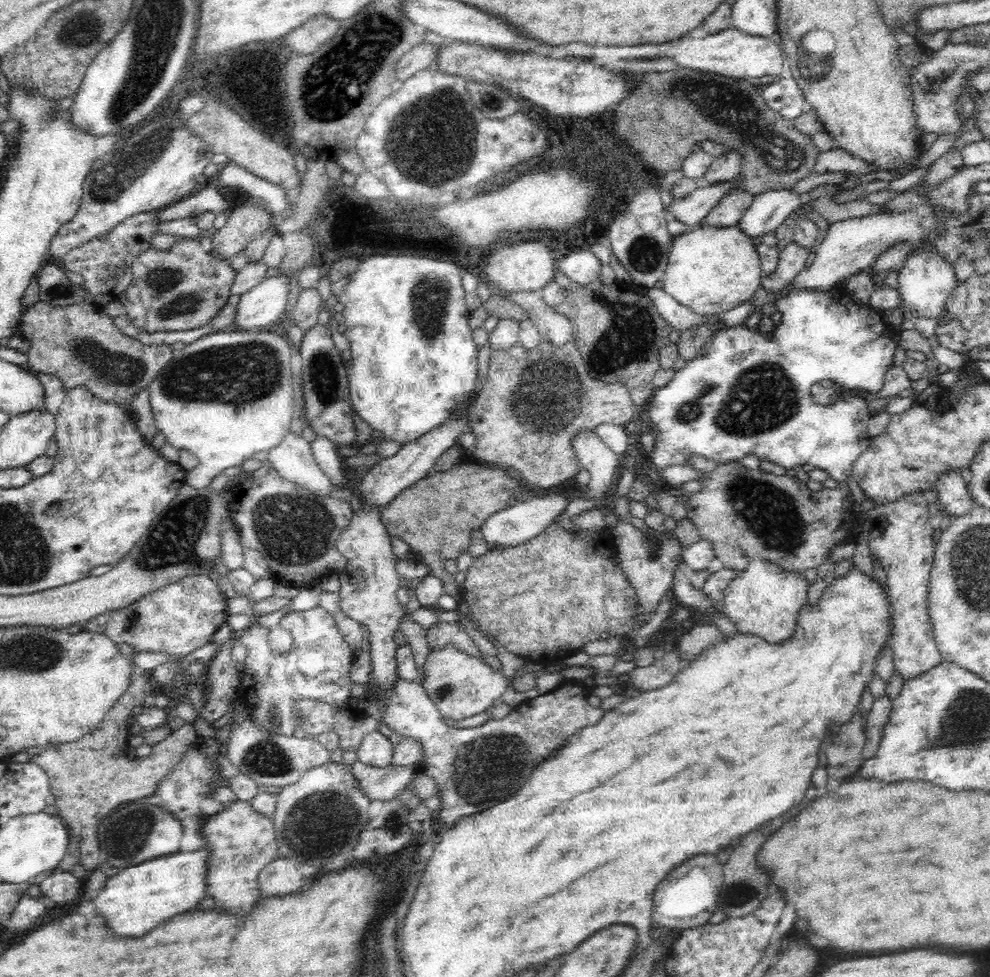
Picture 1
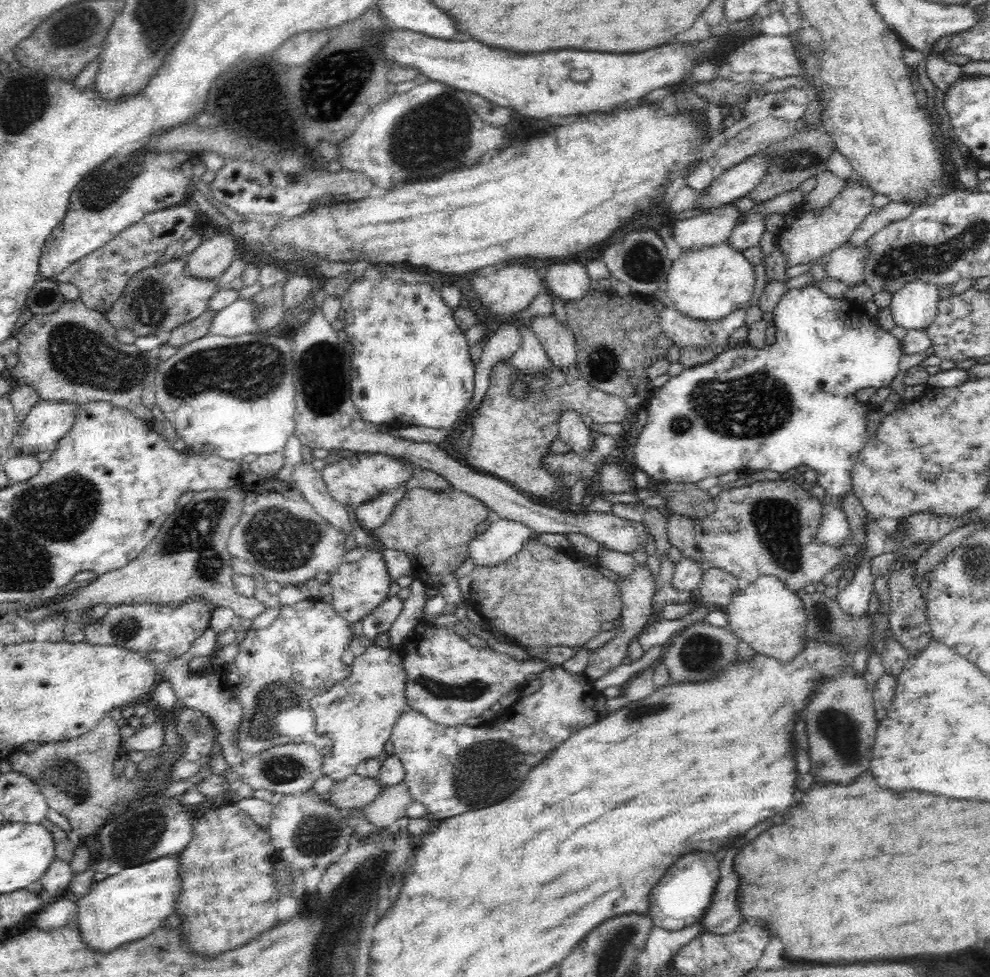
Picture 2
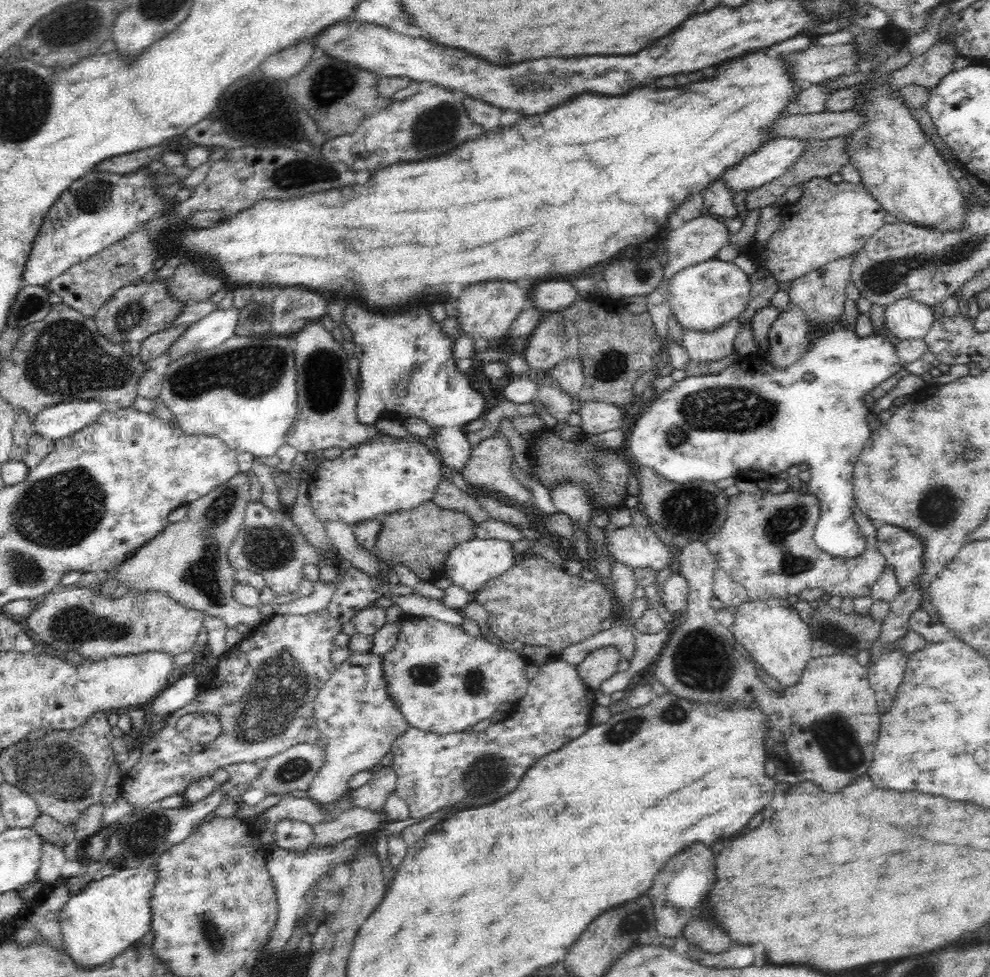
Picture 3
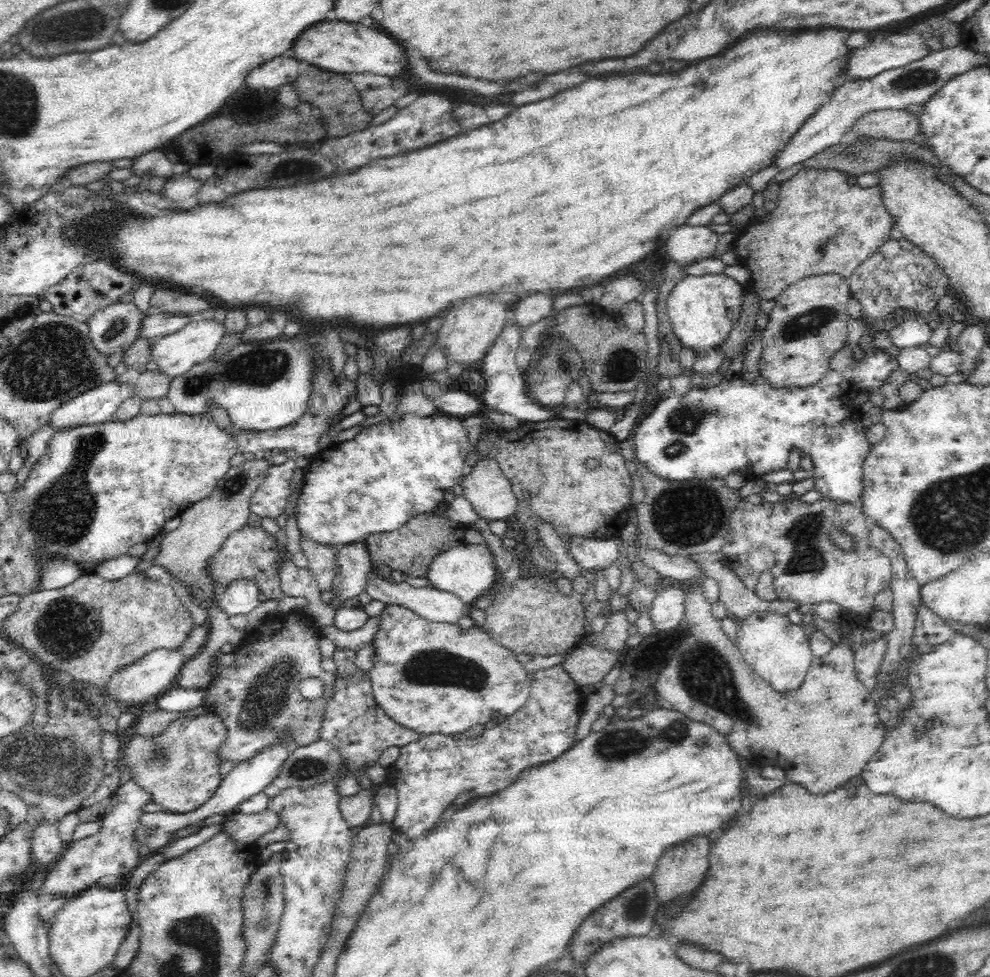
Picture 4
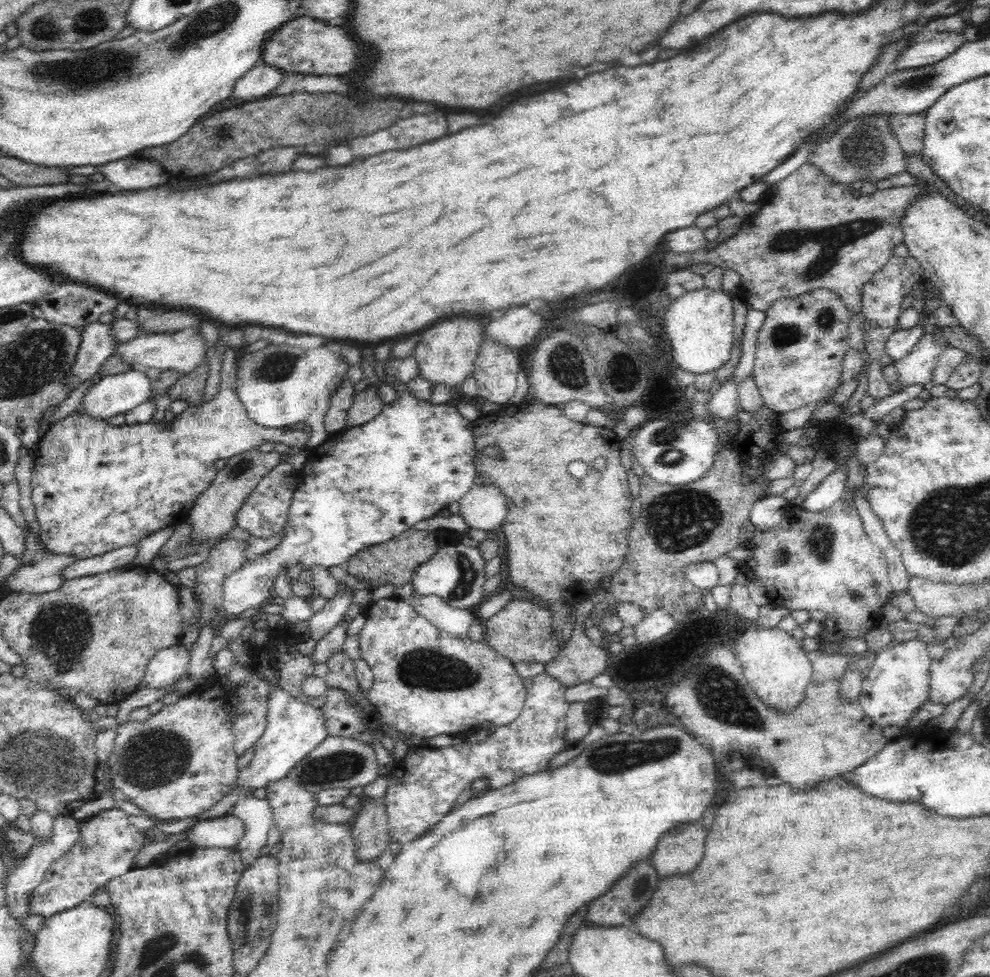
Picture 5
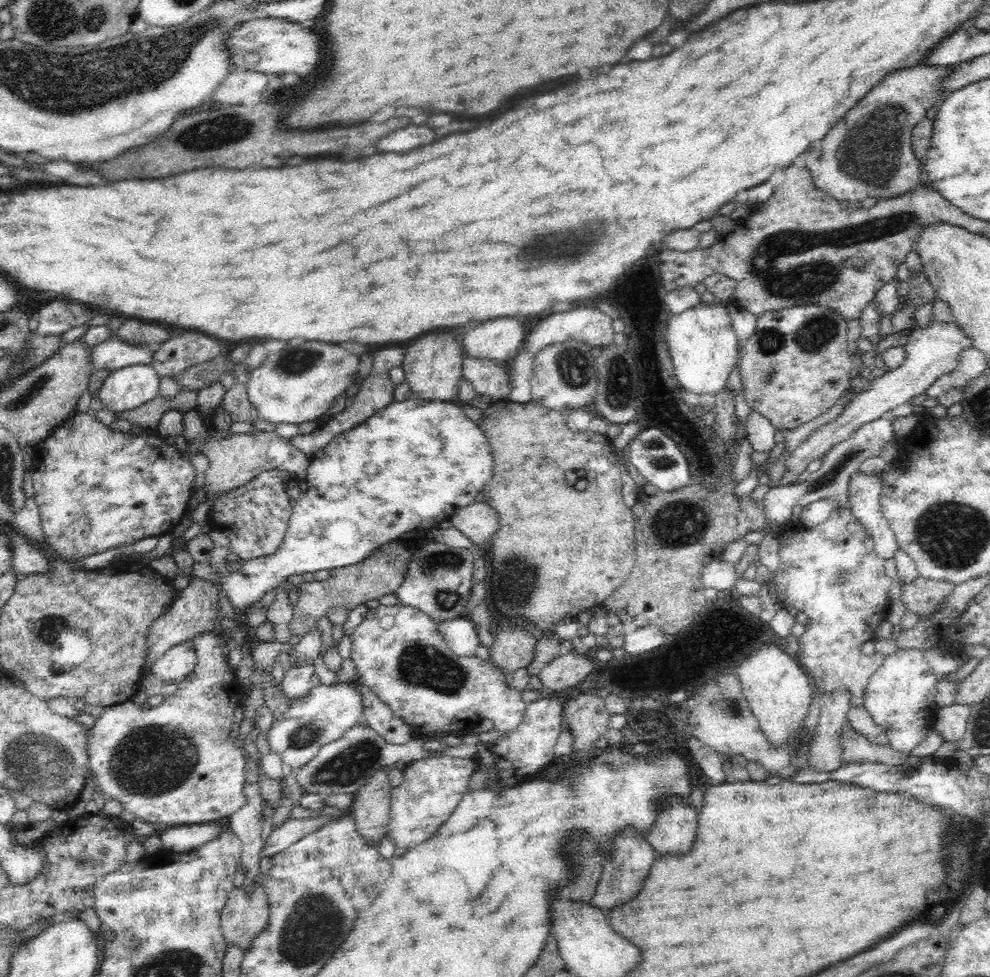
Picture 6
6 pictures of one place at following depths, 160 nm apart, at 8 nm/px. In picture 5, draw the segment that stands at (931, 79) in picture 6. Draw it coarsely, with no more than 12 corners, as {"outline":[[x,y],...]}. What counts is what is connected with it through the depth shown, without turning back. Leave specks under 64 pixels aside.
{"outline":[[887,120],[846,121],[807,162],[836,184],[908,172]]}

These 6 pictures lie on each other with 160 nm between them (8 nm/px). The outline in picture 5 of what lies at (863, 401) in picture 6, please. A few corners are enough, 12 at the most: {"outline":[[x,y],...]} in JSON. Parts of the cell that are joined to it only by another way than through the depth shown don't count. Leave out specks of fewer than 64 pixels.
{"outline":[[924,333],[908,356],[893,362],[904,388],[930,382],[949,343]]}

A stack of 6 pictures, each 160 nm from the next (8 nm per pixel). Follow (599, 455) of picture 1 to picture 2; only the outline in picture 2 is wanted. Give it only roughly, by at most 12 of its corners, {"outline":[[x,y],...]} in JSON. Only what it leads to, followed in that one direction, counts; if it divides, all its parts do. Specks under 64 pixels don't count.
{"outline":[[574,410],[562,413],[558,437],[584,456],[594,432]]}

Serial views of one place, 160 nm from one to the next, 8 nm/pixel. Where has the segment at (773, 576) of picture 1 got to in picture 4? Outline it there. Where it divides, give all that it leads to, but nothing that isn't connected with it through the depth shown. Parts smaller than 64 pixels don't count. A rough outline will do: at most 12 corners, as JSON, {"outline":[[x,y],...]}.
{"outline":[[787,615],[737,622],[735,643],[776,692],[800,688],[816,657]]}

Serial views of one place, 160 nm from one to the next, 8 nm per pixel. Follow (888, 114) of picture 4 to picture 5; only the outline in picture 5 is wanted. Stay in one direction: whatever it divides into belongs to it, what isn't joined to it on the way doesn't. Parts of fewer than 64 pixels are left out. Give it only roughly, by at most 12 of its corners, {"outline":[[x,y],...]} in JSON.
{"outline":[[894,115],[888,120],[905,154],[923,154],[925,118]]}

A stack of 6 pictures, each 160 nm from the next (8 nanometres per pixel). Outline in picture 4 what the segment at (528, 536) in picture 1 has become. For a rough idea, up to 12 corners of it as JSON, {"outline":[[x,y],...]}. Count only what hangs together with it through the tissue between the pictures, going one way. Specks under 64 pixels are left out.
{"outline":[[484,543],[436,555],[425,577],[471,607],[497,580]]}

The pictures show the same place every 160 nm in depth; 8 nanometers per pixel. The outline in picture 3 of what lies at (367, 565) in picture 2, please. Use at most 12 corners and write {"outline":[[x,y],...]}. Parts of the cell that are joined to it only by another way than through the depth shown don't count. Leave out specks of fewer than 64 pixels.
{"outline":[[350,566],[336,579],[328,611],[341,624],[387,589]]}

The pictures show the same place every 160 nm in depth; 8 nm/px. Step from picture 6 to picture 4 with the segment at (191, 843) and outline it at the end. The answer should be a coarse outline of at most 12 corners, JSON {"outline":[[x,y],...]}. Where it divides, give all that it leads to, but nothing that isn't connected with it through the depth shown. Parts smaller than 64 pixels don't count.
{"outline":[[269,808],[260,814],[231,811],[221,832],[252,843],[283,825]]}

